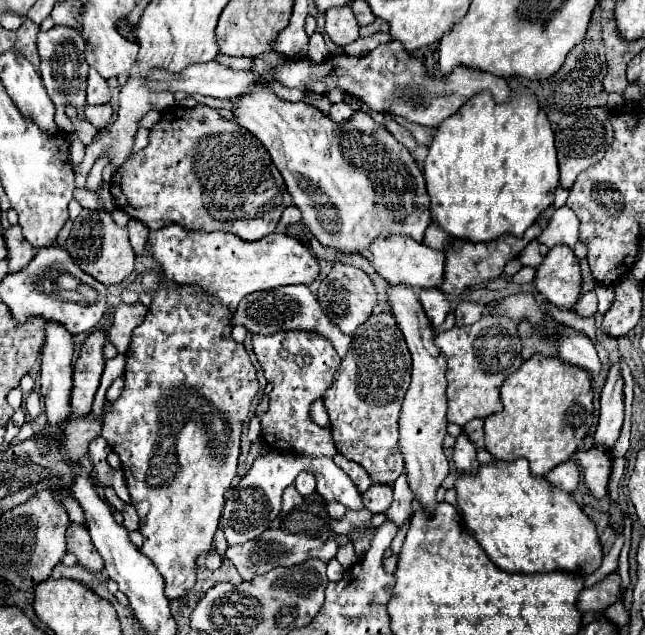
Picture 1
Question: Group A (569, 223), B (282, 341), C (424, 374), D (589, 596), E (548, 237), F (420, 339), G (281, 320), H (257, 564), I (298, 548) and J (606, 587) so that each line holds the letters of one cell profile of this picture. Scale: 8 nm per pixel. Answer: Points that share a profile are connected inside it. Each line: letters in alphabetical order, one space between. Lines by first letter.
A E
B
C F
D J
G
H I

